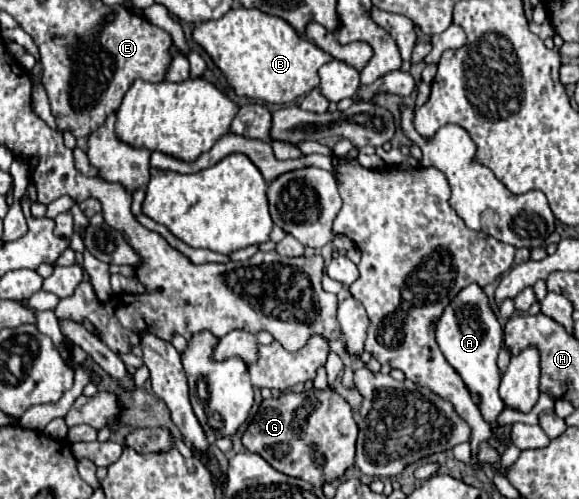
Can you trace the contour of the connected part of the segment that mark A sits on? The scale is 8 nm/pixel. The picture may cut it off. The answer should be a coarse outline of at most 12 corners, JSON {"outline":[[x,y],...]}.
{"outline":[[481,287],[437,321],[437,343],[505,443],[503,329]]}

